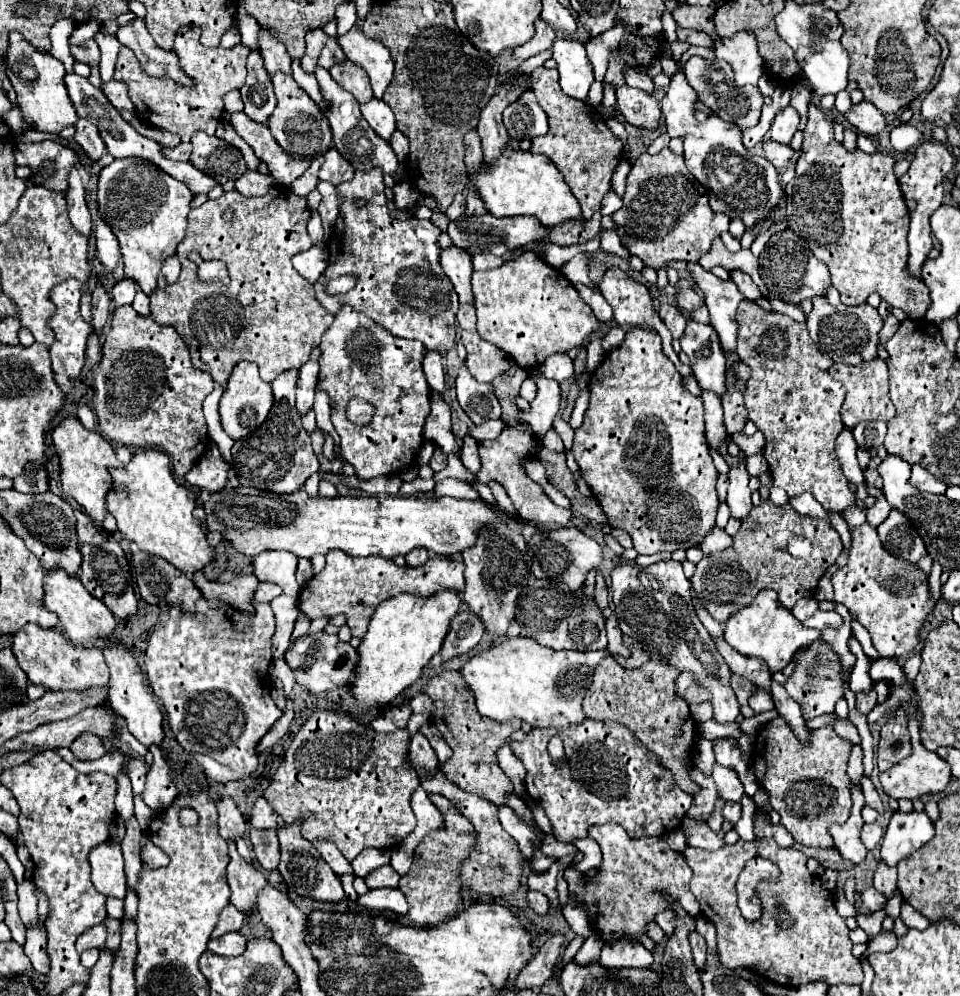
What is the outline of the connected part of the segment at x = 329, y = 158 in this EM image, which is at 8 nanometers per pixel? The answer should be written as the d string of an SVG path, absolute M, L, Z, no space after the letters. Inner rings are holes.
M332 147L324 155L324 163L320 167L320 179L340 185L342 181L350 181L354 177L354 167Z

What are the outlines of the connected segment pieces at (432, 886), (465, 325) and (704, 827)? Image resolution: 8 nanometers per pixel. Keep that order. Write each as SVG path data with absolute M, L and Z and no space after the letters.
M430 795L432 803L442 811L446 819L446 829L436 831L426 835L416 851L414 851L414 863L398 883L398 889L406 895L406 901L410 905L406 919L414 927L436 927L442 925L444 921L450 921L456 911L458 911L458 901L460 901L460 891L462 885L458 881L460 877L460 863L470 857L470 851L474 849L476 843L476 831L472 823L442 795Z
M460 305L456 321L458 321L460 329L476 331L476 311L474 311L474 307L472 305Z
M686 817L682 823L682 829L686 833L688 845L702 847L702 849L720 849L724 845L724 839L720 839L704 821L696 821Z

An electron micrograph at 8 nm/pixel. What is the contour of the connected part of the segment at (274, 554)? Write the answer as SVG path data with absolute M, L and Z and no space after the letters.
M264 551L254 557L254 575L260 581L276 583L284 589L284 595L300 597L300 585L296 583L298 557L290 551Z

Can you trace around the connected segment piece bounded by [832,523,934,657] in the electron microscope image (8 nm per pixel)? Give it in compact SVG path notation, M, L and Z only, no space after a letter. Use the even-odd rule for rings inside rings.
M868 523L852 527L852 549L848 565L832 576L834 601L848 607L852 619L862 623L882 657L908 657L920 643L920 627L934 607L928 577L906 561L894 559L882 547L876 529Z

